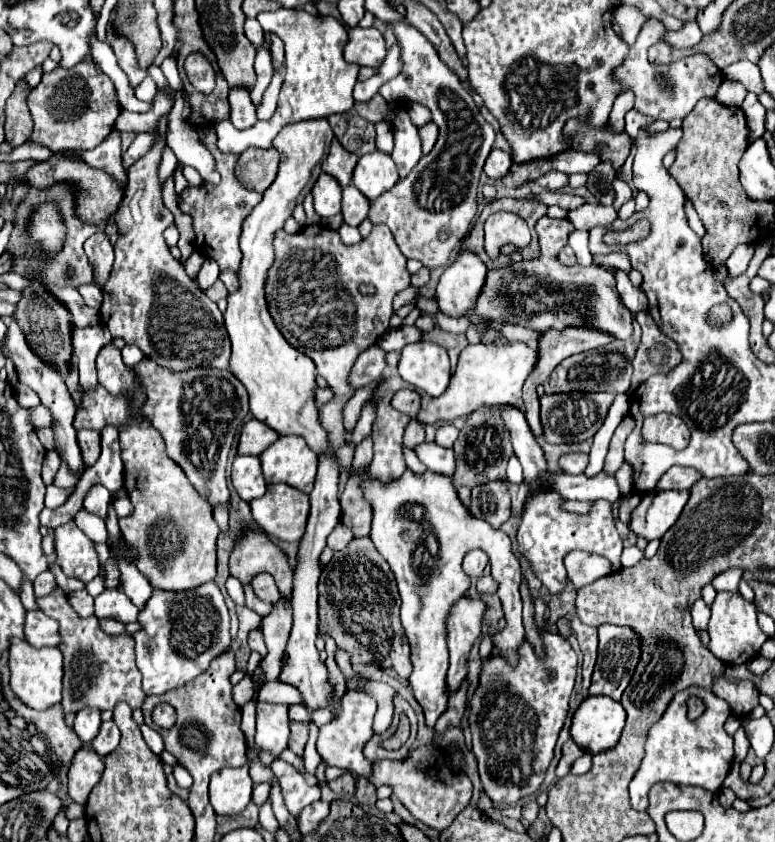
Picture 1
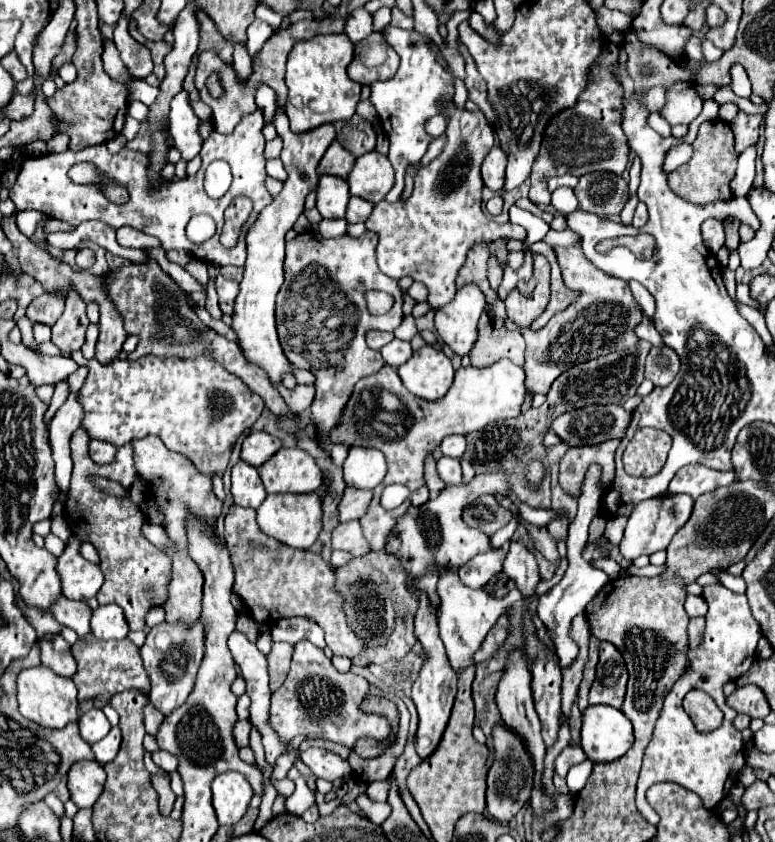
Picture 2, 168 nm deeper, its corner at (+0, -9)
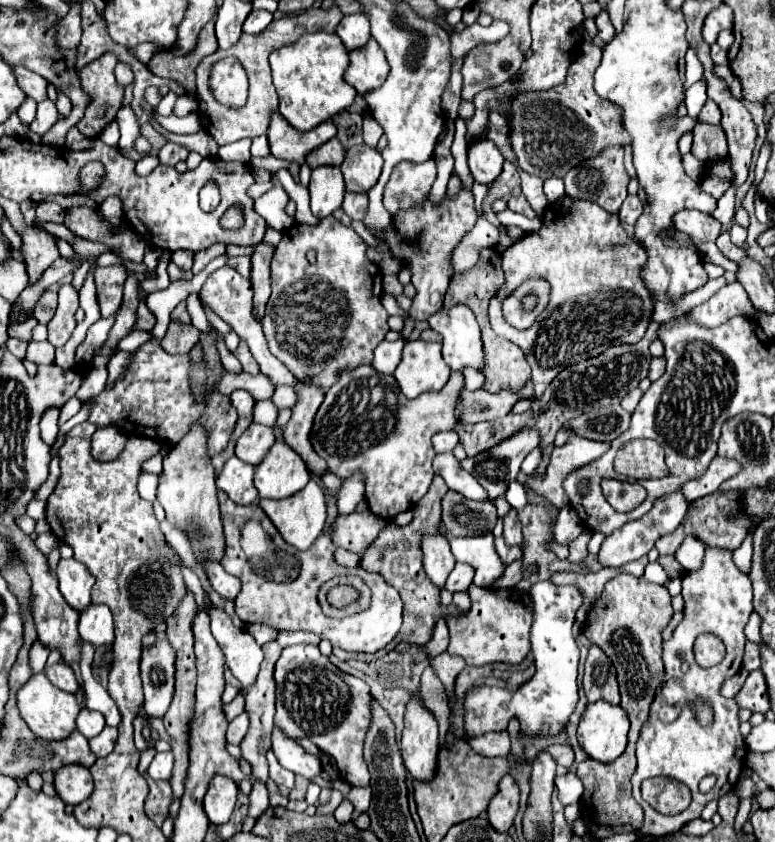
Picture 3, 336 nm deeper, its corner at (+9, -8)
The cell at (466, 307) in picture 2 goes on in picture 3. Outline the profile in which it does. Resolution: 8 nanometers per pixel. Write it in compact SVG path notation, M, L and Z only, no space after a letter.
M466 304L444 308L428 318L432 330L442 336L442 356L452 370L472 366L482 368L480 328Z

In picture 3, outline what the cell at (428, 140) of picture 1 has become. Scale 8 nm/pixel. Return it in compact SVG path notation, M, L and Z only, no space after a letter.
M434 160L426 162L400 162L396 164L386 188L384 188L384 206L390 214L398 210L412 208L424 194L430 190L436 180Z

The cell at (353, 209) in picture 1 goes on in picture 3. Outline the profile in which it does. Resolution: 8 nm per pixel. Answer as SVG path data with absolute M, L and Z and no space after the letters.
M346 192L342 210L344 210L352 220L364 220L364 216L366 216L366 206L368 206L368 196L366 196L366 194L350 194L350 192Z

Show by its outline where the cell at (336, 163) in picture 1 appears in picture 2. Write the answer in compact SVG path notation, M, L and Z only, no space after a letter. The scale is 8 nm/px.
M333 141L319 163L319 175L337 175L347 179L353 163L355 155L351 155L339 141Z

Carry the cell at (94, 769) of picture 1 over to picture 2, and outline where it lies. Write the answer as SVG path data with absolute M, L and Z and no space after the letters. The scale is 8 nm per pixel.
M79 761L69 769L67 787L77 807L93 807L105 785L103 765L97 761Z

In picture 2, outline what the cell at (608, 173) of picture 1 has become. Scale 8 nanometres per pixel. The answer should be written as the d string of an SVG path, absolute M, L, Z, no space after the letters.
M597 171L583 175L574 188L579 199L579 209L599 217L619 215L629 199L629 185L621 175Z

